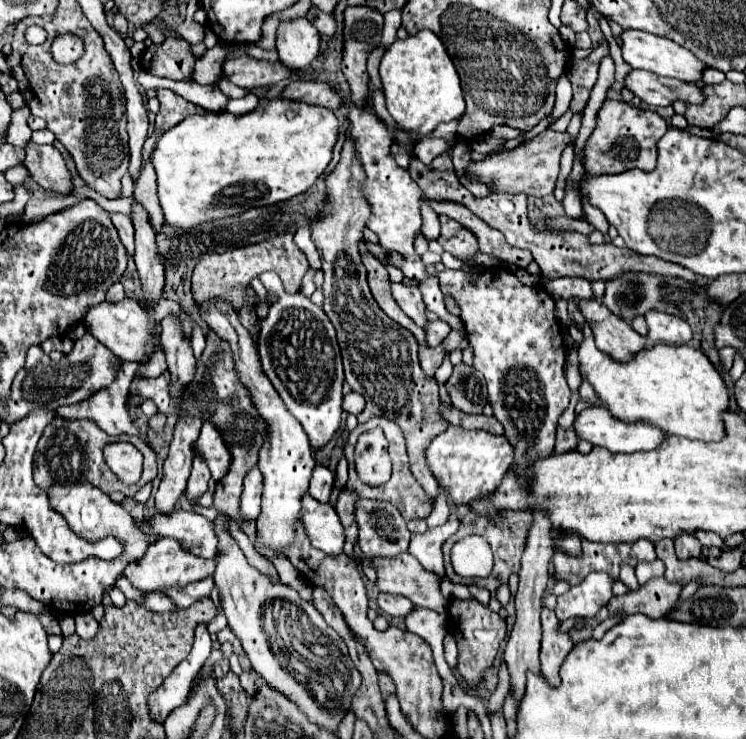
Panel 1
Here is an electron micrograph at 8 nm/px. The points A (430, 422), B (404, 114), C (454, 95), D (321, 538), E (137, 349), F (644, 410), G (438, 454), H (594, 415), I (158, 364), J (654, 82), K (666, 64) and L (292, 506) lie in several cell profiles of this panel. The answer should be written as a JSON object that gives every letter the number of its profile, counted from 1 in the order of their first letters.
{"A":1,"B":2,"C":2,"D":3,"E":4,"F":5,"G":6,"H":7,"I":8,"J":9,"K":10,"L":11}

